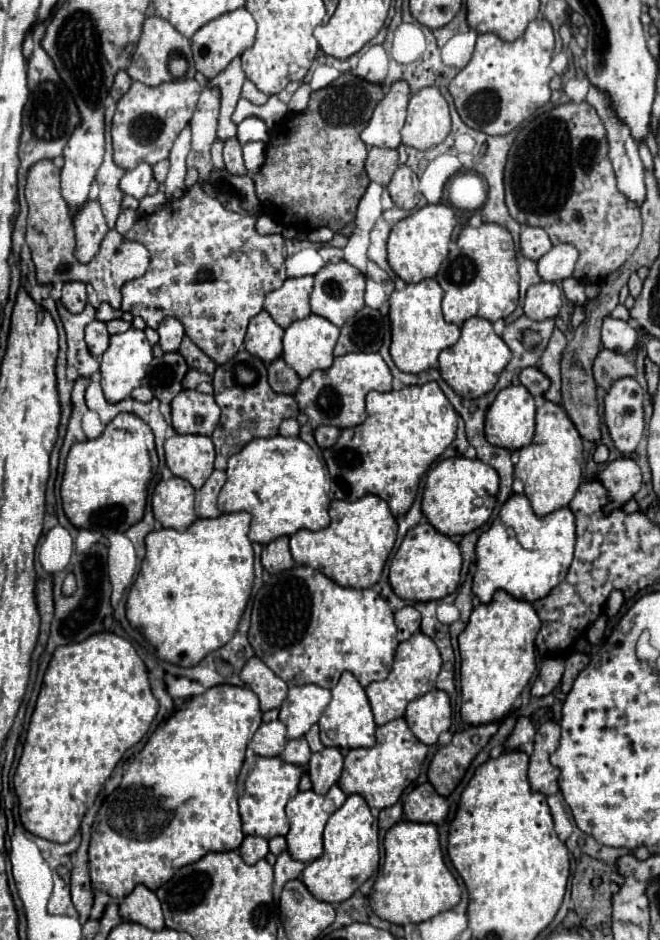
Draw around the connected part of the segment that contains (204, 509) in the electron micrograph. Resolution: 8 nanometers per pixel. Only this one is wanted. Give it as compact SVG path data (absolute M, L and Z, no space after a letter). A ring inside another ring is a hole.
M213 471L205 485L195 493L195 513L198 518L217 518L221 511L217 509L217 495L227 481L225 471Z

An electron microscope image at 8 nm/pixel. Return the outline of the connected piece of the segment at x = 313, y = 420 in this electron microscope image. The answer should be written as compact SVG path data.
M378 352L347 353L337 357L327 371L313 371L303 379L295 399L313 427L335 425L347 429L365 421L365 395L369 391L391 391L391 371L387 363Z

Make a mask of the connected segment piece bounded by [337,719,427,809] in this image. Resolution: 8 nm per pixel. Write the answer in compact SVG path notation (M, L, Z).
M403 719L389 721L377 727L377 743L369 749L351 749L345 757L339 787L343 793L359 793L369 807L385 809L397 803L401 793L419 777L421 765L427 757L427 745L423 745L407 727Z

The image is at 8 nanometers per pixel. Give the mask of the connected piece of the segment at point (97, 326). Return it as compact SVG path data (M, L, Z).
M91 321L87 327L85 327L85 341L87 341L87 347L91 351L93 357L101 357L107 347L109 347L109 333L107 333L107 327L103 321Z

